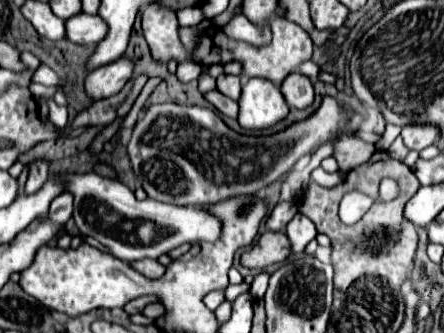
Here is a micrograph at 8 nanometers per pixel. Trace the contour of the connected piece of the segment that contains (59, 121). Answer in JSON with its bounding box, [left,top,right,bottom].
[49,100,67,128]

